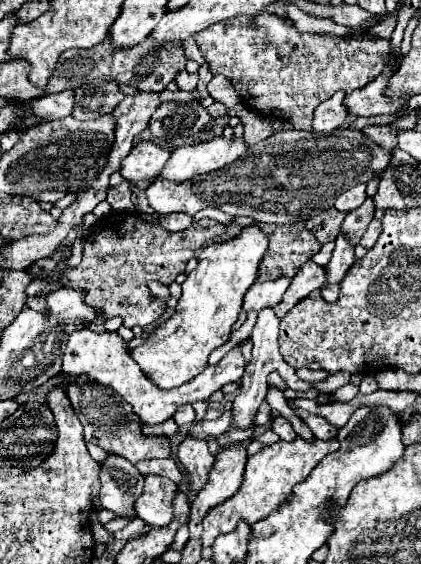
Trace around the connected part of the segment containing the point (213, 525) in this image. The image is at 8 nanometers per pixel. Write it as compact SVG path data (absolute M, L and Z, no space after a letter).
M296 437L292 443L278 441L270 447L264 447L260 453L248 457L242 487L228 501L212 507L208 511L208 515L204 517L204 533L202 533L204 547L212 545L218 535L232 533L238 527L240 519L246 521L248 525L254 525L262 517L268 517L270 513L274 513L284 501L290 499L292 487L296 483L302 483L308 477L308 473L328 453L334 453L336 449L338 449L338 441L320 441L320 439L316 439L314 443L308 443L302 437Z

